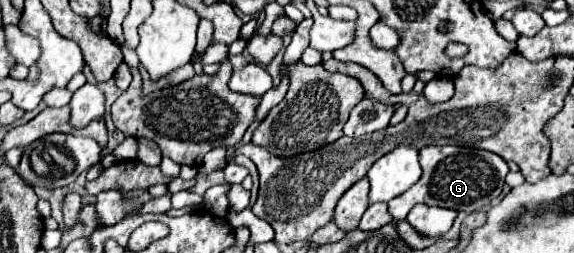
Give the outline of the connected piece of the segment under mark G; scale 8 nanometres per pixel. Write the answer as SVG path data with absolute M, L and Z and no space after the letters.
M422 147L420 149L420 167L422 177L418 183L414 183L402 197L396 197L388 203L388 211L396 221L406 219L408 211L418 205L436 205L446 209L458 209L458 211L480 211L490 205L492 199L496 199L502 193L504 177L508 173L506 161L490 151L484 149L468 149L468 147Z

